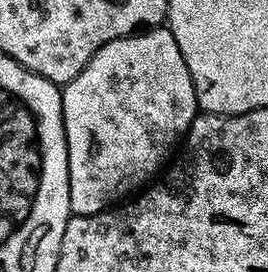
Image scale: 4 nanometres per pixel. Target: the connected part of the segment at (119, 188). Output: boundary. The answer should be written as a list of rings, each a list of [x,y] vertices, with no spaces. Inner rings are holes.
[[[145,28],[140,32],[127,35],[126,38],[116,38],[103,44],[93,53],[91,60],[83,68],[83,72],[79,72],[79,76],[64,83],[61,90],[61,107],[65,121],[65,143],[67,144],[67,160],[69,161],[69,209],[73,214],[97,214],[101,210],[108,210],[114,204],[128,199],[134,192],[140,191],[146,184],[152,183],[158,171],[166,165],[165,157],[169,153],[171,153],[170,155],[174,153],[173,145],[176,142],[178,145],[189,133],[189,125],[199,113],[191,72],[187,72],[183,52],[179,52],[179,44],[175,44],[175,36],[167,28]]]

